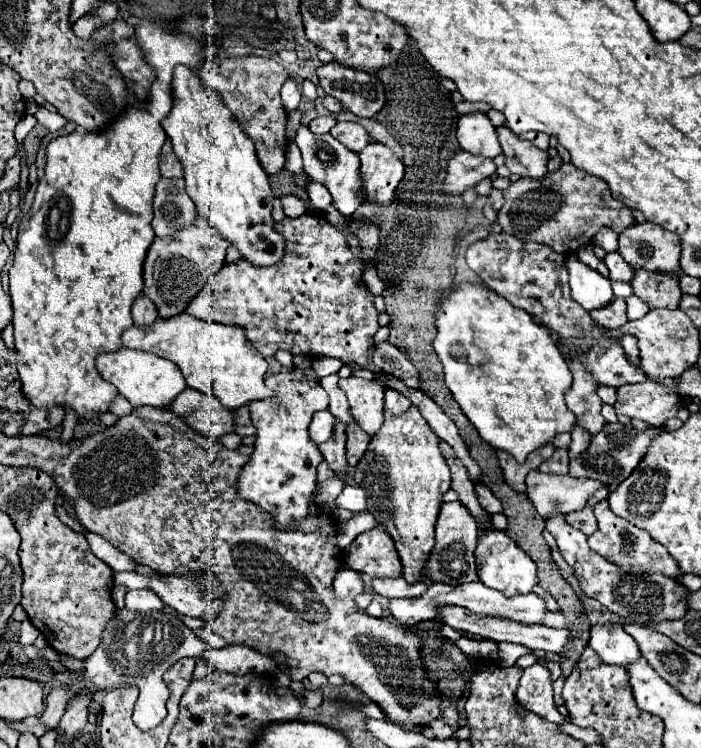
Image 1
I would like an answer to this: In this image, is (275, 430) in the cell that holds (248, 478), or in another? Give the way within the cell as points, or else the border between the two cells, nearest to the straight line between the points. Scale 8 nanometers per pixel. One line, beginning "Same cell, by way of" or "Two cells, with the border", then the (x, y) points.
Same cell, by way of (248, 477)

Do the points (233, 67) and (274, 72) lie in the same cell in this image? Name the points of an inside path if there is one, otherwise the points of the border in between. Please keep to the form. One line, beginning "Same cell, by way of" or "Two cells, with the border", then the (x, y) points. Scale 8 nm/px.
Same cell, by way of (268, 71)

